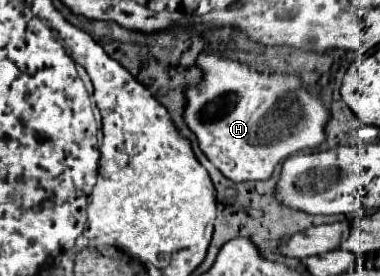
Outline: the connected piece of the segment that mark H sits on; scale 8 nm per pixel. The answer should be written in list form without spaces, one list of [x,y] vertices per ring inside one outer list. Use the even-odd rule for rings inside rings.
[[[219,47],[203,51],[197,57],[197,67],[201,67],[205,75],[201,83],[197,83],[197,87],[185,89],[187,105],[183,111],[183,119],[195,133],[199,147],[207,155],[207,159],[233,183],[271,179],[275,167],[287,157],[297,151],[317,149],[327,141],[325,127],[331,119],[331,111],[325,107],[321,95],[311,95],[301,79],[297,79],[297,75],[281,75],[279,71],[259,73],[247,63],[229,59],[227,51],[221,51]]]

